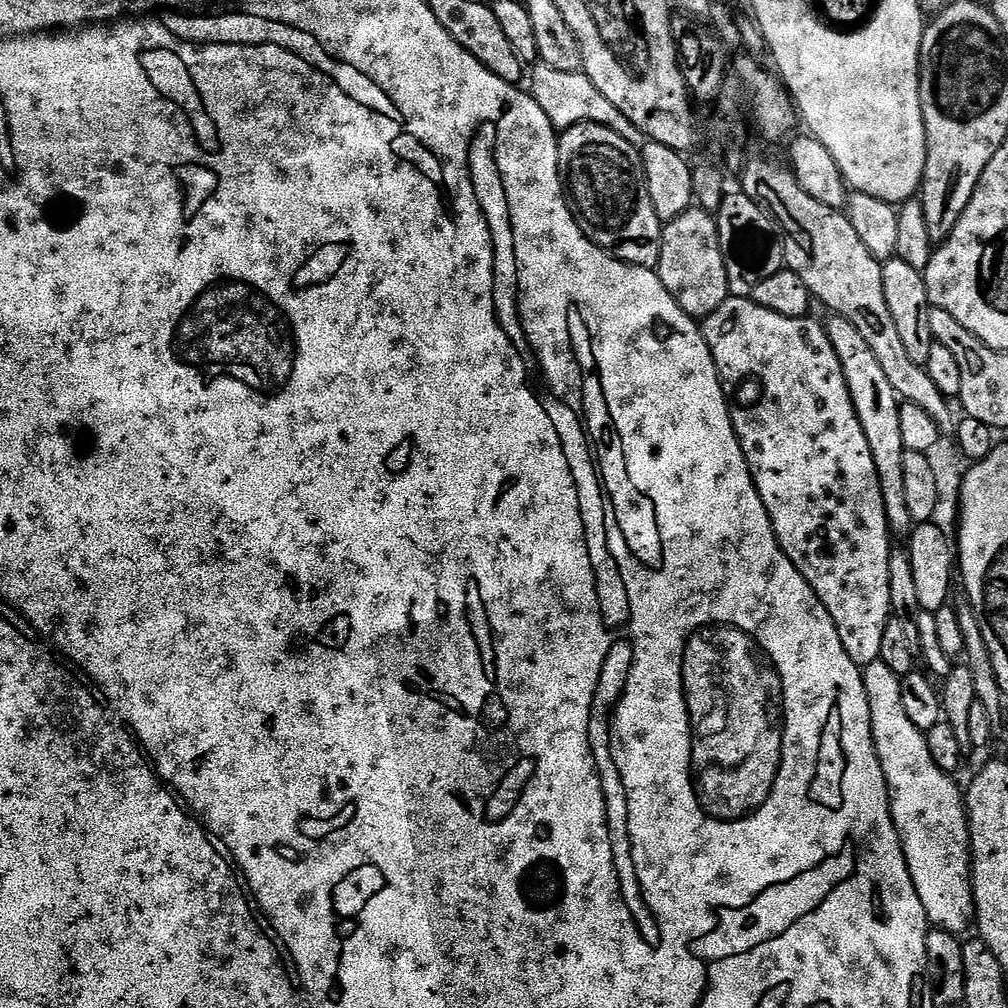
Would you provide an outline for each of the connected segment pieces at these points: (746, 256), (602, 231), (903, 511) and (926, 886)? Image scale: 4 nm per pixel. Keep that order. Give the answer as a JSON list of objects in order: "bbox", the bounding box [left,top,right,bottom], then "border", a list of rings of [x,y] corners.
[{"bbox":[714,190,785,297],"border":[[[741,190],[729,191],[714,215],[722,246],[722,262],[726,262],[728,291],[732,296],[751,297],[758,282],[770,278],[770,274],[778,274],[785,267],[781,229],[759,203]]]},{"bbox":[559,123,662,269],"border":[[[581,123],[569,128],[559,137],[560,179],[566,185],[566,199],[572,217],[586,235],[604,251],[624,264],[655,269],[660,263],[660,233],[662,223],[654,212],[647,192],[647,182],[641,164],[641,149],[620,137],[614,130],[600,124]]]},{"bbox":[826,314,914,537],"border":[[[835,314],[828,316],[826,331],[830,338],[830,346],[834,346],[834,354],[838,354],[838,362],[842,366],[844,381],[852,399],[854,410],[858,414],[858,422],[866,434],[866,442],[870,442],[870,454],[874,454],[874,470],[878,470],[878,482],[882,490],[882,502],[888,519],[888,531],[893,537],[911,537],[914,521],[906,506],[905,471],[903,456],[902,430],[898,427],[898,414],[901,401],[894,387],[890,386],[885,371],[878,363],[869,343],[858,334],[857,327],[852,326],[846,318]]]},{"bbox":[862,660,976,934],"border":[[[880,660],[863,665],[862,675],[866,698],[870,702],[872,741],[888,783],[892,821],[896,823],[900,835],[900,844],[904,848],[906,866],[910,870],[914,890],[918,890],[918,898],[922,898],[922,910],[926,910],[929,925],[933,929],[963,934],[968,927],[973,927],[976,901],[970,875],[970,825],[966,804],[962,799],[962,788],[952,781],[955,779],[949,773],[937,766],[930,754],[927,735],[918,726],[914,726],[914,722],[910,722],[910,714],[906,714],[906,706],[902,706],[901,677],[896,676],[894,670],[890,670],[890,666]]]}]

